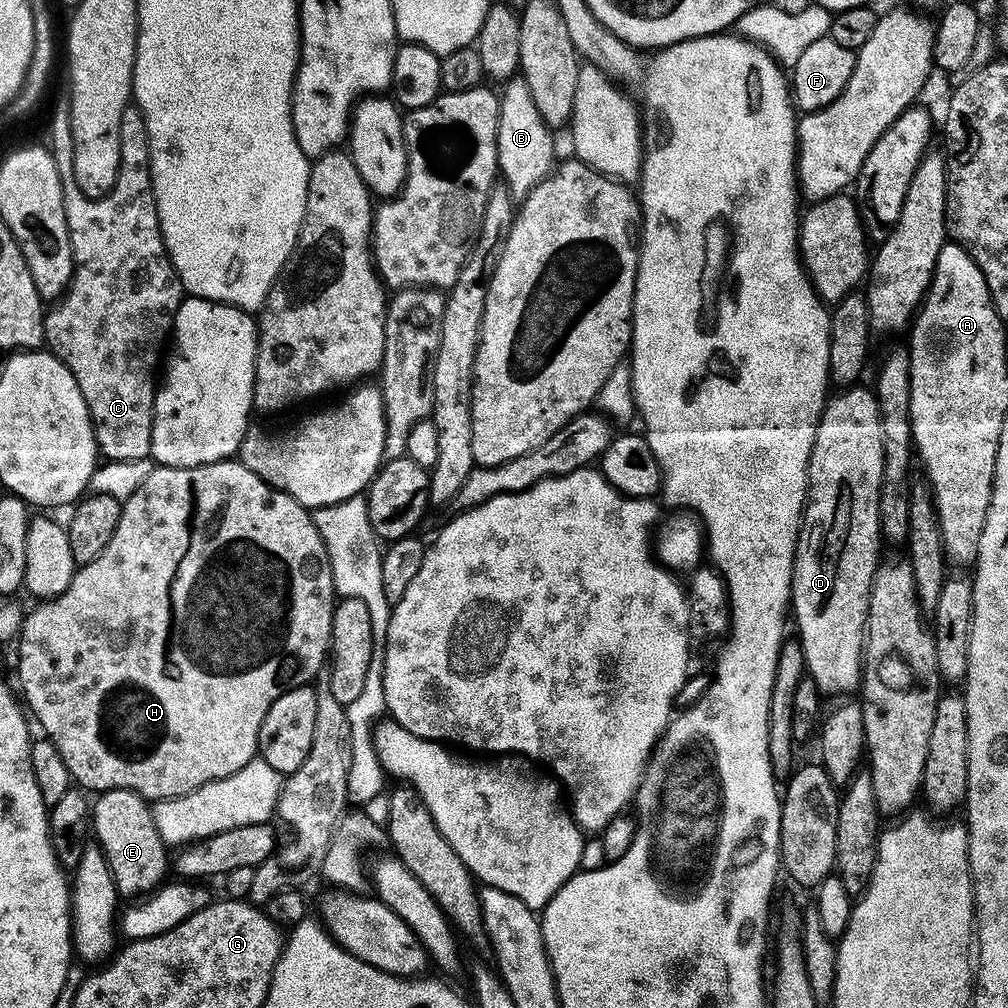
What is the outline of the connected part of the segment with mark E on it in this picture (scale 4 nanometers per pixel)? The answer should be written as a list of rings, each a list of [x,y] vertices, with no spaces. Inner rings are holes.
[[[112,788],[109,792],[99,793],[95,799],[90,808],[90,828],[94,833],[95,843],[99,844],[110,866],[117,893],[121,897],[140,898],[155,892],[165,883],[164,875],[170,872],[170,848],[158,834],[158,826],[154,826],[152,804],[137,792],[125,788]]]

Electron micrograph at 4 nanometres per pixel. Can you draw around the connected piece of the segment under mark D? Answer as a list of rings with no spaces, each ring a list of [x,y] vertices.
[[[861,386],[845,387],[835,394],[829,395],[825,405],[822,418],[818,422],[818,430],[814,438],[814,446],[808,463],[808,498],[804,505],[802,519],[800,521],[800,537],[796,540],[796,561],[792,567],[792,598],[790,601],[790,612],[796,615],[796,628],[798,639],[804,651],[804,666],[807,675],[820,688],[821,693],[844,692],[840,694],[852,694],[860,687],[862,679],[862,665],[864,662],[864,629],[868,626],[868,607],[870,606],[870,590],[872,579],[876,576],[876,569],[881,563],[880,544],[880,487],[882,486],[882,466],[884,455],[882,454],[882,422],[880,411],[876,401],[875,391],[871,387]]]

